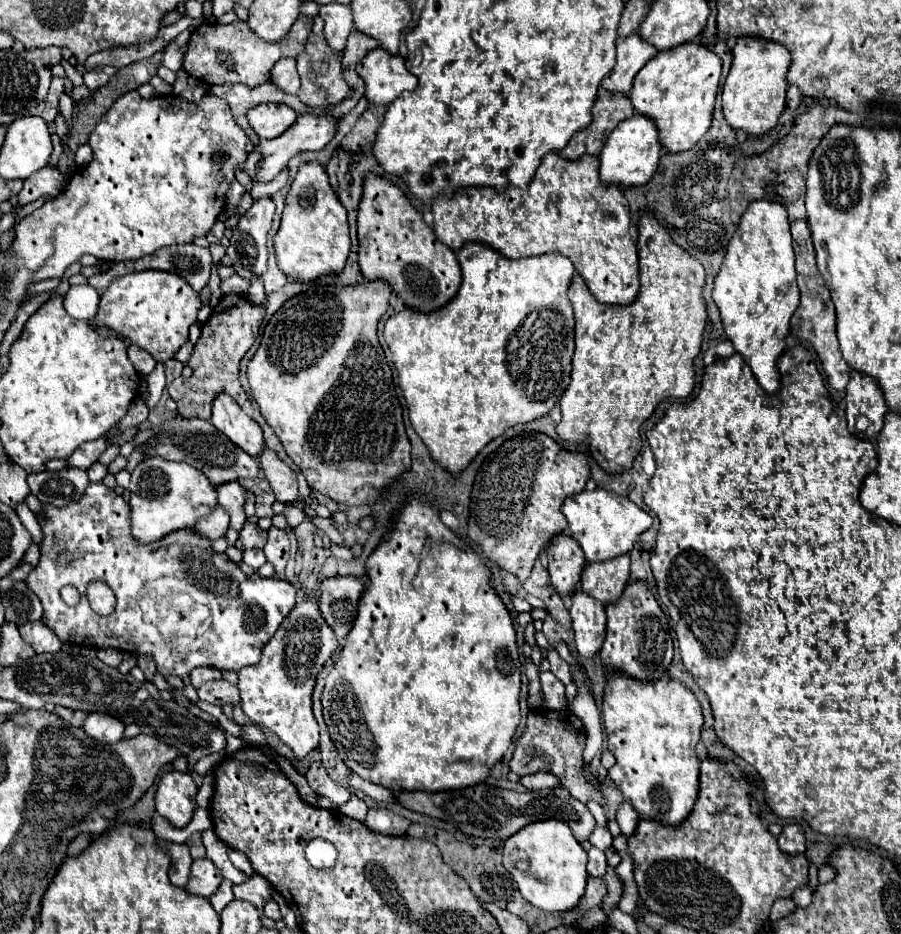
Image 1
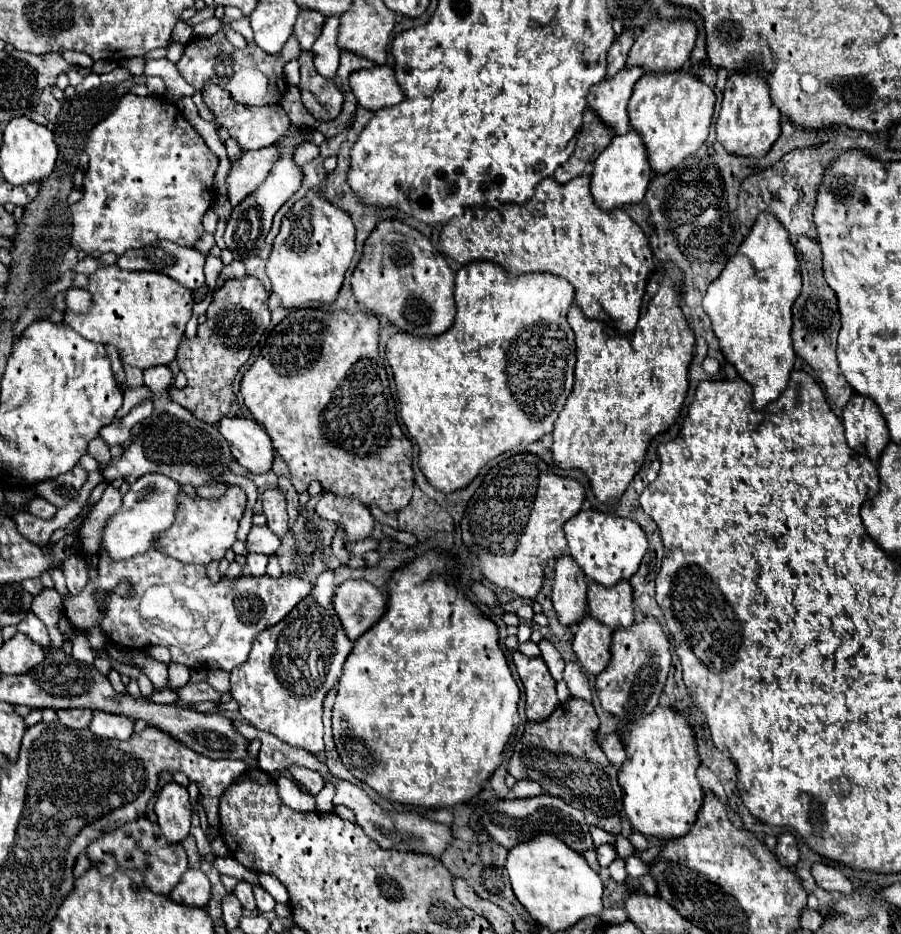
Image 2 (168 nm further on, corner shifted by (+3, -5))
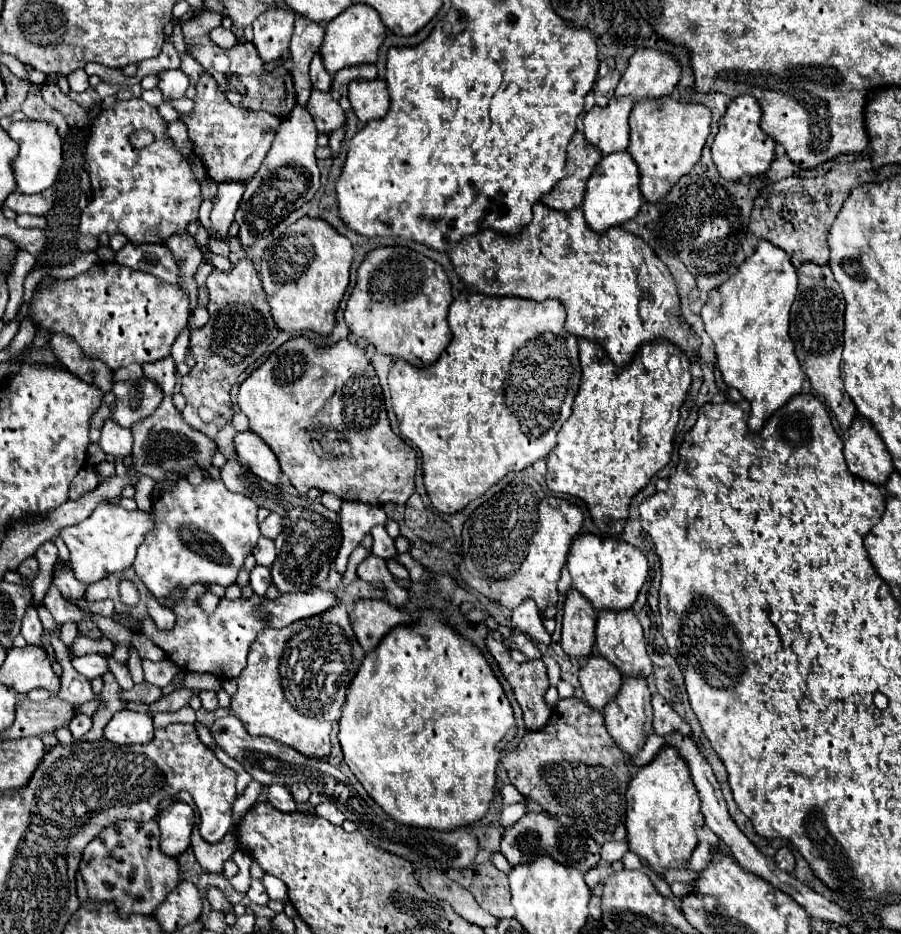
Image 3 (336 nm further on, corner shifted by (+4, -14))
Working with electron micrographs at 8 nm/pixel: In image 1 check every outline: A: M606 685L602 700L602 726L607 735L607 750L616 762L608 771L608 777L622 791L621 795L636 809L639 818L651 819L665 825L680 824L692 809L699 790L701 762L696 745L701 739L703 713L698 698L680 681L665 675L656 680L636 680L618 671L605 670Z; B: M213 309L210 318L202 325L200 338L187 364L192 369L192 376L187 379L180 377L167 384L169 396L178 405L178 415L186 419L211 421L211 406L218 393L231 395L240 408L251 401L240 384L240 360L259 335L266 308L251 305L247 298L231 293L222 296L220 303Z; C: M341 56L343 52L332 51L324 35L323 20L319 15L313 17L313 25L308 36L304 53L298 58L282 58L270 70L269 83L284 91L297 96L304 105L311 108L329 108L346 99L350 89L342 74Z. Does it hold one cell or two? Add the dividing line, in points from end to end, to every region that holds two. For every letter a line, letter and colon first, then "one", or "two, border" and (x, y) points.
A: one
B: one
C: two, border (296, 58), (296, 69), (300, 79), (297, 95)

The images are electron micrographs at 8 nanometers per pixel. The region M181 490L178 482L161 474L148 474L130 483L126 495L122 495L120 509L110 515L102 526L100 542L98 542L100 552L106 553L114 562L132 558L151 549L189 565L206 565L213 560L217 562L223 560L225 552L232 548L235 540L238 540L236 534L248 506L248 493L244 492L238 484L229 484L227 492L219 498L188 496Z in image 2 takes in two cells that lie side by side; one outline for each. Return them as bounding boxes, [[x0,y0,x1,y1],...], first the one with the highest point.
[[100,474,181,562],[152,484,248,565]]

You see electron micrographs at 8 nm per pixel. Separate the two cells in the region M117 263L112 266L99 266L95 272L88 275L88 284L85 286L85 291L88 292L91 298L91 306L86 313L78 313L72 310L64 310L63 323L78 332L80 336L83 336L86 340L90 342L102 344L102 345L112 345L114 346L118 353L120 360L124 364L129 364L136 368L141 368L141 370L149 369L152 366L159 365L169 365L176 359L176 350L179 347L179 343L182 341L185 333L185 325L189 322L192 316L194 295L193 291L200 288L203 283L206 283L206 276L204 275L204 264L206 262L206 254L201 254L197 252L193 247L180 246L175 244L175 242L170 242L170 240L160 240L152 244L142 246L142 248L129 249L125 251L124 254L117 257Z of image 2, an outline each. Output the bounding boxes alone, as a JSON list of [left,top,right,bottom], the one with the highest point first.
[[117,240,206,291],[63,263,193,370]]

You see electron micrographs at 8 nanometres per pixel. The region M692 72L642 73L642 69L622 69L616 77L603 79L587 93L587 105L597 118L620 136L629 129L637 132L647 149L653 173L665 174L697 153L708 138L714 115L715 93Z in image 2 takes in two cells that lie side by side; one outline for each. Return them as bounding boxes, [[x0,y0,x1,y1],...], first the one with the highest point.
[[587,69,643,136],[628,69,715,174]]

